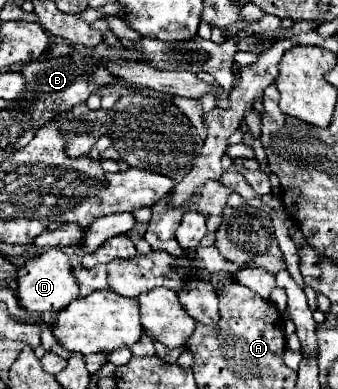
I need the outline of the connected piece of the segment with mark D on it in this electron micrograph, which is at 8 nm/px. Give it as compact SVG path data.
M58 247L26 259L26 263L18 271L16 283L18 283L18 287L16 287L18 305L26 311L38 311L38 313L60 311L78 297L78 283L70 269L70 257L66 253L62 253L62 249L58 249Z

